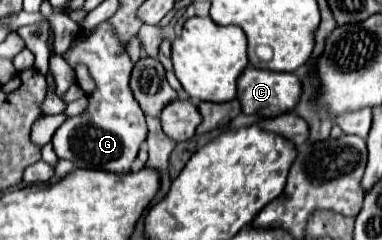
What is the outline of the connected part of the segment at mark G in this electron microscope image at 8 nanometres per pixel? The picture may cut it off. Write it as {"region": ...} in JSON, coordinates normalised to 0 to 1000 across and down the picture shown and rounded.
{"region":[[[270,88],[212,179],[186,188],[165,246],[191,288],[202,271],[223,271],[233,288],[238,329],[249,338],[249,379],[228,388],[228,454],[212,479],[175,488],[170,513],[144,546],[134,596],[144,613],[149,654],[181,663],[196,696],[212,704],[332,721],[359,654],[364,604],[385,571],[385,521],[380,479],[338,371],[348,254],[322,204],[317,163],[301,146],[301,121],[280,104],[280,88]]]}

